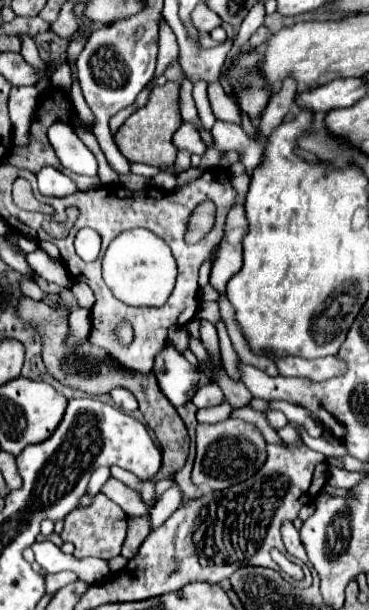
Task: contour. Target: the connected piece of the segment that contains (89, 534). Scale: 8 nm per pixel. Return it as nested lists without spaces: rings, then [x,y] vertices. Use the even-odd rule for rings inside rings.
[[[97,493],[93,497],[93,505],[87,509],[75,509],[65,517],[65,527],[63,527],[63,541],[69,541],[75,545],[73,555],[75,557],[101,557],[101,559],[111,559],[121,553],[121,545],[125,541],[125,523],[127,515],[123,509],[119,509],[111,499],[105,495]]]

